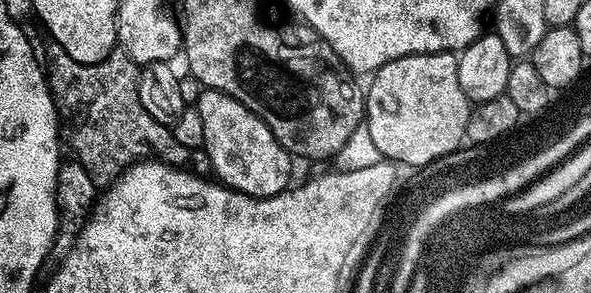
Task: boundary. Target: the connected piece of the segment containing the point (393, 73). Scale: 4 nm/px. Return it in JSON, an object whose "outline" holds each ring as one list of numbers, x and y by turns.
{"outline":[[433,52,432,54,412,54,404,58,396,58,373,73,370,89,364,92,366,115,364,126,368,134,372,134,372,142,376,142,376,150,380,150,383,158,395,165,407,164,407,169,423,168,426,164,463,147,466,140,466,127,472,102,460,90,460,78,456,74,458,58,452,52]]}

